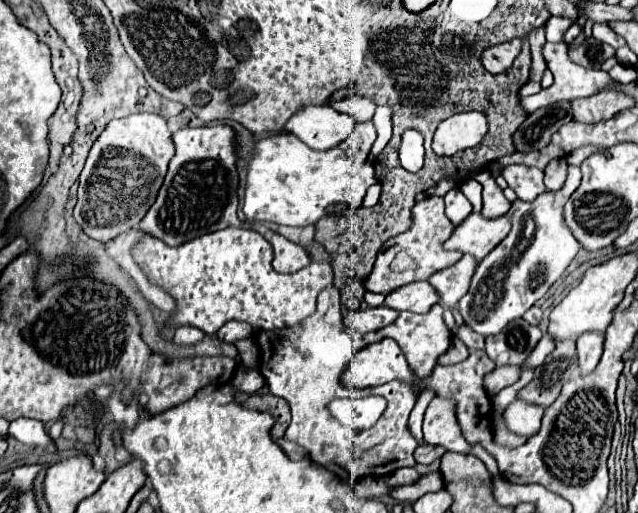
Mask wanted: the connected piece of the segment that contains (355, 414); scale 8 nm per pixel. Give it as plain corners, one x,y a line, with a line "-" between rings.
383,397
365,399
335,399
331,403
331,413
349,429
363,431
373,427
385,409

